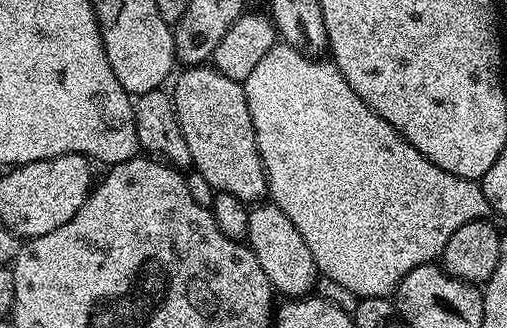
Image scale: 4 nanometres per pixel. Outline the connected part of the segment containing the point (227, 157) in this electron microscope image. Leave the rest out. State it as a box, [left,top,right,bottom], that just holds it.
[172,63,267,203]

